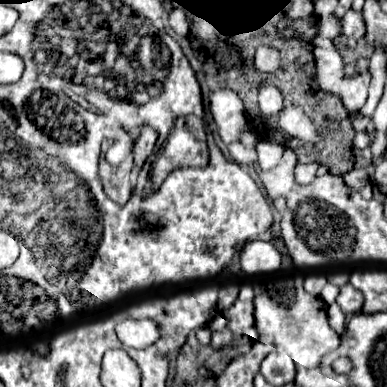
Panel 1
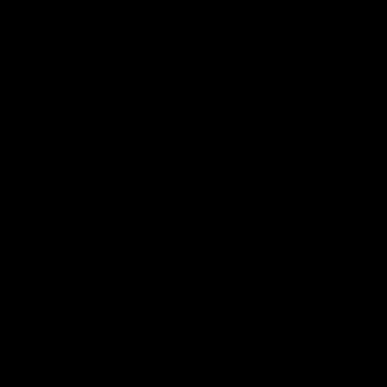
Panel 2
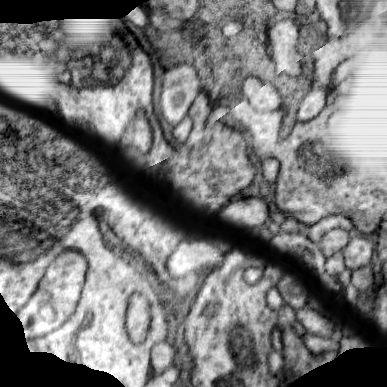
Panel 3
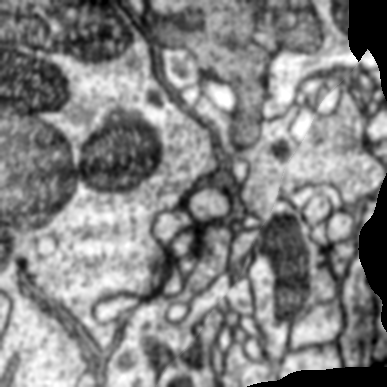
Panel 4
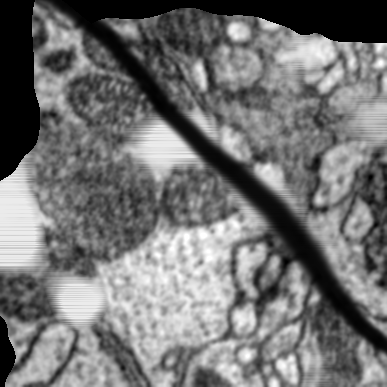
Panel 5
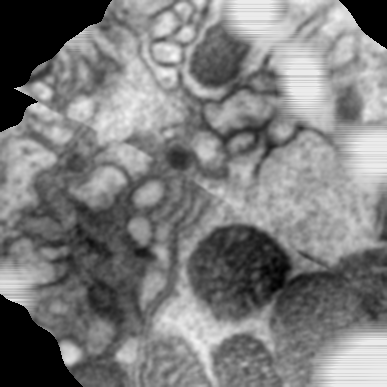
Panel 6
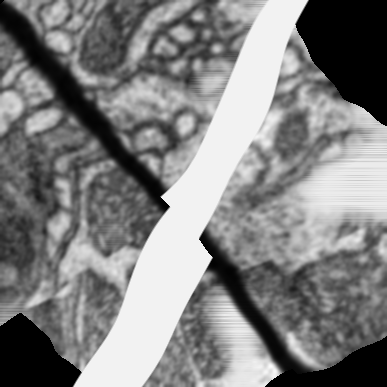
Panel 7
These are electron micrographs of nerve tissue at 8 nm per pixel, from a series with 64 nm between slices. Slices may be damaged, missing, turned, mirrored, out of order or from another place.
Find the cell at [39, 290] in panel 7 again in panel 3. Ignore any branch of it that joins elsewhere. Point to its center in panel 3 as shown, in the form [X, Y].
[136, 16]

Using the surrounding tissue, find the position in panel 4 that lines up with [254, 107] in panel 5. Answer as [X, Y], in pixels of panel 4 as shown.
[187, 28]

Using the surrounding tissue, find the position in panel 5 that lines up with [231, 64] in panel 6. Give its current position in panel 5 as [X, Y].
[322, 326]

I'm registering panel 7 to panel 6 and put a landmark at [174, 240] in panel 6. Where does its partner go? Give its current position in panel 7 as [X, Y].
[72, 167]

